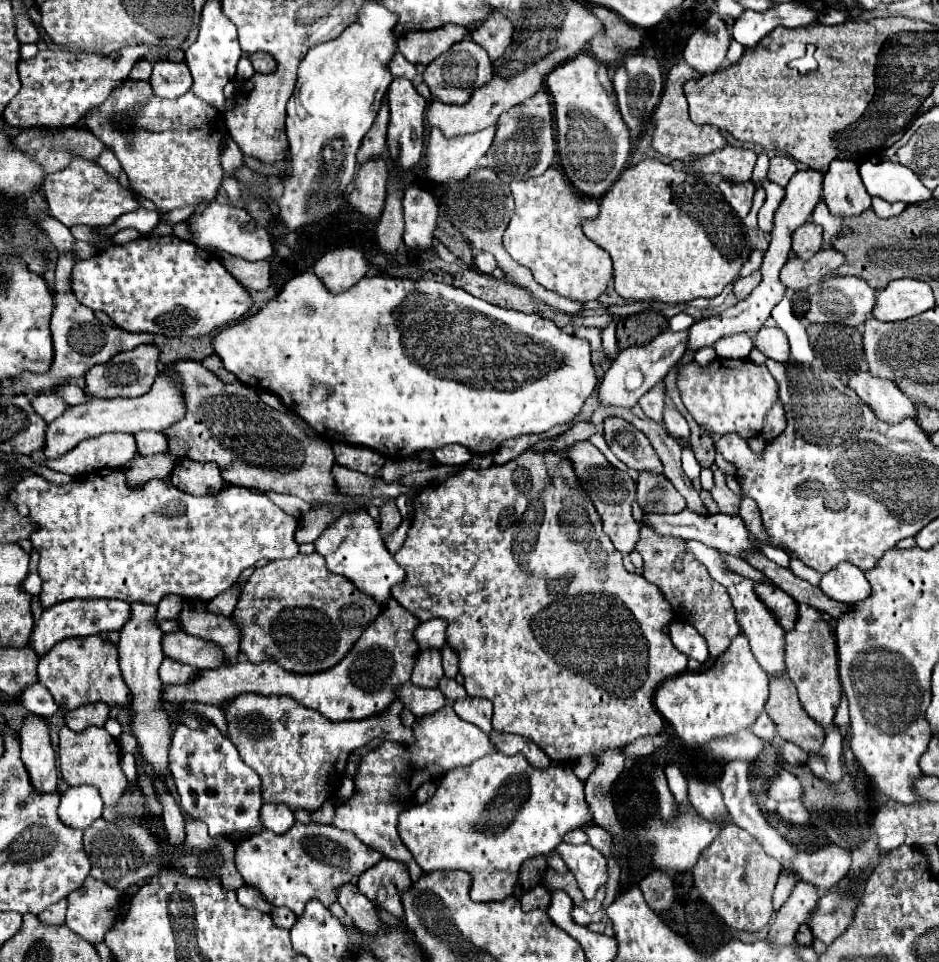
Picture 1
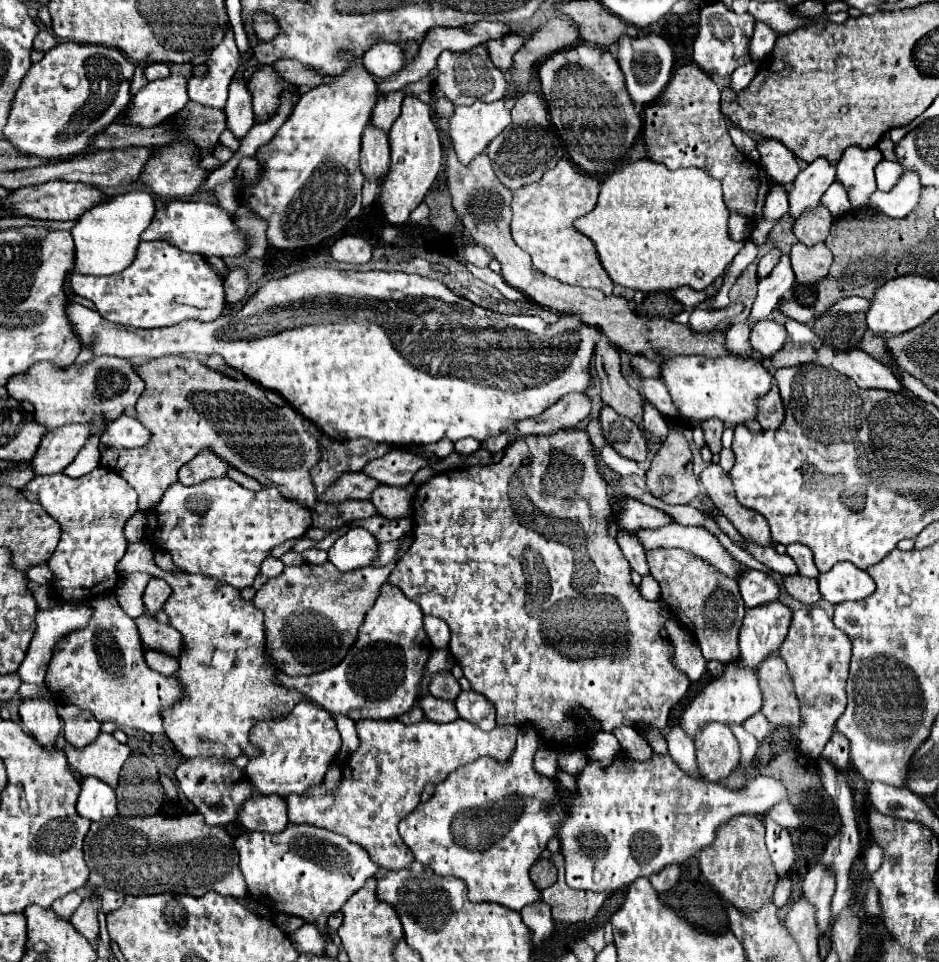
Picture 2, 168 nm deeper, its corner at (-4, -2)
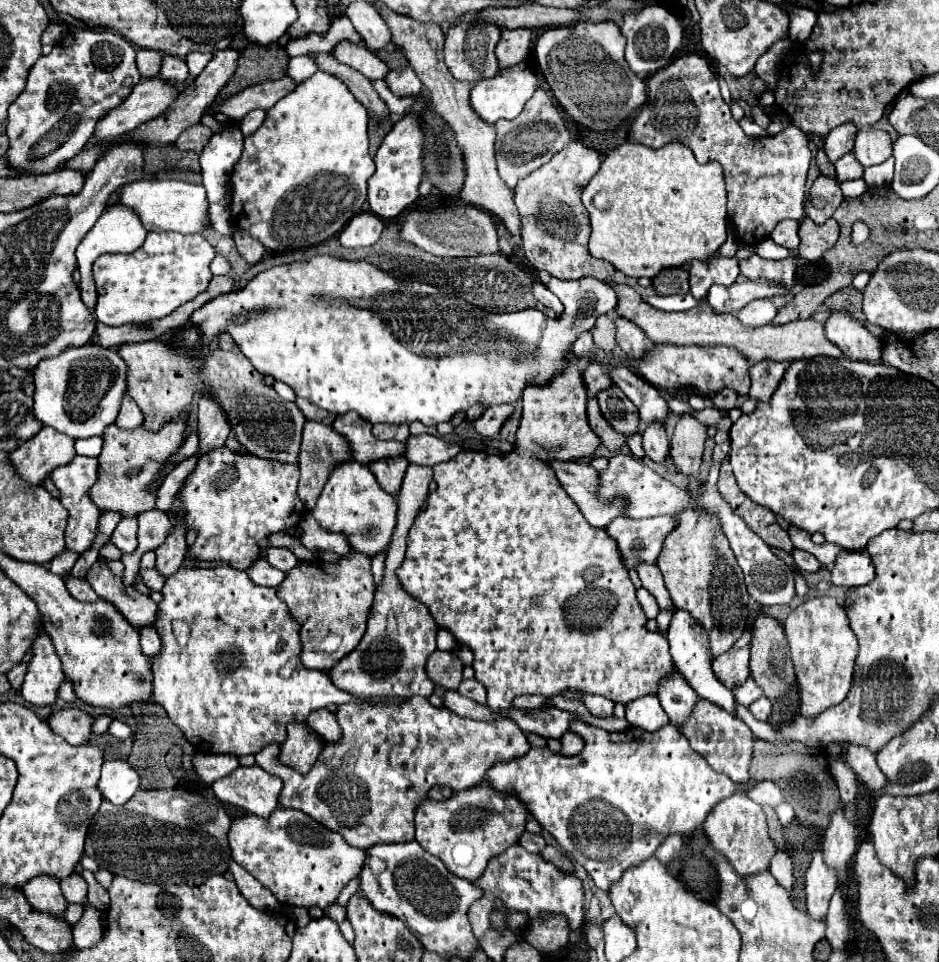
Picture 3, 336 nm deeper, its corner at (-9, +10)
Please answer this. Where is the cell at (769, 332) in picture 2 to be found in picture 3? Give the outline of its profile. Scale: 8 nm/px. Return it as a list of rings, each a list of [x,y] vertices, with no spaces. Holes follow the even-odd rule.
[[[764,298],[764,300],[754,300],[752,304],[746,304],[742,310],[738,310],[736,318],[744,324],[744,326],[752,326],[752,328],[760,328],[760,326],[768,326],[772,324],[772,320],[776,318],[778,310],[776,306]]]

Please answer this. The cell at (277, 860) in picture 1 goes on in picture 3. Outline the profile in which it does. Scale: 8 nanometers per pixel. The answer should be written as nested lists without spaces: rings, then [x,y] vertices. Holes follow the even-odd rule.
[[[276,808],[268,820],[252,814],[236,818],[228,840],[234,862],[270,888],[282,904],[304,908],[318,906],[326,910],[332,906],[346,884],[360,876],[368,856],[364,848],[350,846],[338,832],[330,832],[308,814],[286,808]]]

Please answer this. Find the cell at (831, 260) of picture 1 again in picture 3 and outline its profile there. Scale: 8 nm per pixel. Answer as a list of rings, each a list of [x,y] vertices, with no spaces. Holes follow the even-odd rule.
[[[806,218],[800,224],[798,256],[808,262],[816,262],[824,256],[824,252],[828,252],[836,244],[836,240],[838,240],[838,222],[836,220],[830,218],[826,224],[818,226]]]

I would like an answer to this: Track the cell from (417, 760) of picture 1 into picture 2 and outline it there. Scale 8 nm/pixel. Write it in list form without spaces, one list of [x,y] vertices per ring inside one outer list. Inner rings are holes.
[[[463,718],[449,724],[437,724],[431,720],[421,720],[417,724],[403,724],[399,720],[357,720],[355,728],[359,734],[359,746],[349,756],[339,786],[335,790],[327,790],[325,784],[319,784],[319,788],[311,788],[311,792],[303,792],[303,796],[287,796],[287,816],[293,824],[319,826],[349,838],[351,842],[365,848],[371,860],[379,864],[379,868],[389,870],[401,870],[415,860],[413,852],[403,844],[397,832],[397,824],[403,816],[415,810],[421,798],[421,790],[427,784],[443,782],[453,770],[463,764],[475,762],[481,756],[489,756],[497,762],[507,762],[515,752],[515,736],[519,730],[517,726],[505,724],[493,728],[491,732],[483,732],[481,728],[475,728],[475,724],[469,724]]]

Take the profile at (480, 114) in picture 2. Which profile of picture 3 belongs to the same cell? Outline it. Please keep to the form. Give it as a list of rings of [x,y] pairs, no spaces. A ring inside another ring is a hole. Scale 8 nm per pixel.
[[[516,66],[514,70],[504,70],[498,78],[480,80],[480,84],[476,84],[472,88],[472,92],[470,92],[470,104],[472,104],[472,110],[486,124],[494,124],[500,118],[514,120],[522,112],[526,100],[536,92],[536,86],[538,86],[536,74],[530,68],[526,68],[526,66]]]

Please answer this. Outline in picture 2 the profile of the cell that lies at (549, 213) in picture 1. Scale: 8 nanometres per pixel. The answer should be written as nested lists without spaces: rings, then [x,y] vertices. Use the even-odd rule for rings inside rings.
[[[559,160],[557,166],[547,170],[539,182],[513,192],[511,234],[513,240],[525,252],[529,252],[533,268],[537,268],[539,272],[563,284],[599,288],[607,296],[611,296],[613,282],[603,270],[603,266],[599,266],[599,258],[595,254],[591,240],[573,226],[575,218],[595,208],[597,196],[599,182],[595,176],[579,170],[577,164],[571,164],[571,160]]]

